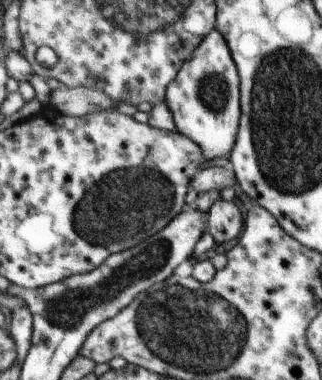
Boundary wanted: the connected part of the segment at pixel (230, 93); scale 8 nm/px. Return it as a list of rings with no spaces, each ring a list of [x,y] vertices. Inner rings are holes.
[[[216,28],[206,34],[200,45],[195,47],[195,50],[191,53],[191,57],[183,61],[174,81],[168,84],[165,93],[165,104],[173,115],[176,129],[198,145],[204,161],[217,157],[228,157],[228,153],[234,147],[241,118],[240,84],[239,73],[227,41]]]

